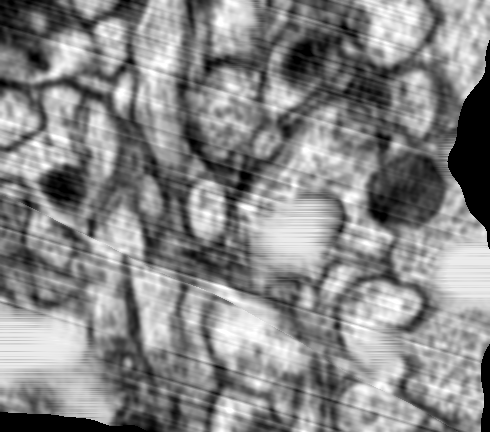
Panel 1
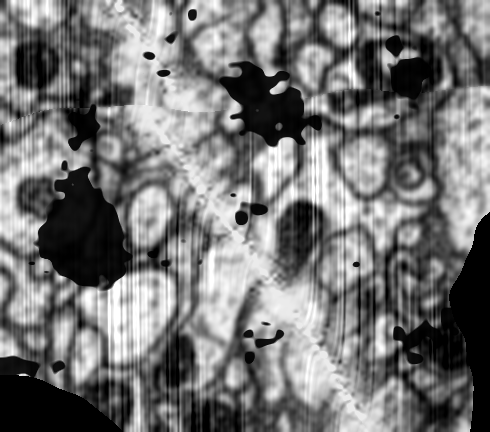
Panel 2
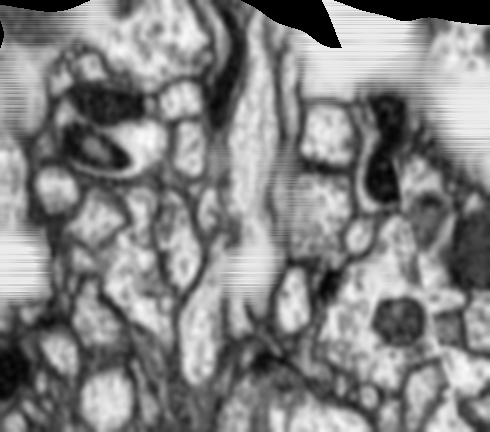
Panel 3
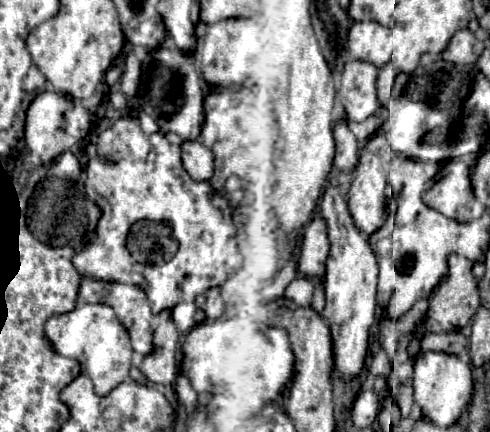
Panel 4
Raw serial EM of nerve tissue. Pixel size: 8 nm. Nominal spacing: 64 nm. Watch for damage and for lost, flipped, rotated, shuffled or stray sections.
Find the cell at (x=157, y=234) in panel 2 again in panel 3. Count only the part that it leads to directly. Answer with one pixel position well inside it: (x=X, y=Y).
(x=293, y=298)

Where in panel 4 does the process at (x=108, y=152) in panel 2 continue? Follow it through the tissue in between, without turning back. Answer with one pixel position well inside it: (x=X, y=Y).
(x=196, y=160)

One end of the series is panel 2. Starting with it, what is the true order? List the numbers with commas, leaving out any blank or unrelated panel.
2, 1, 4, 3

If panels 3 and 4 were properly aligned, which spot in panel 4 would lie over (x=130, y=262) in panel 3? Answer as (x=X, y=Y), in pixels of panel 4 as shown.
(x=419, y=241)

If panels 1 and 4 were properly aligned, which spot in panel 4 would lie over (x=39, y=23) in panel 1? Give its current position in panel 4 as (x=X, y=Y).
(x=423, y=98)

